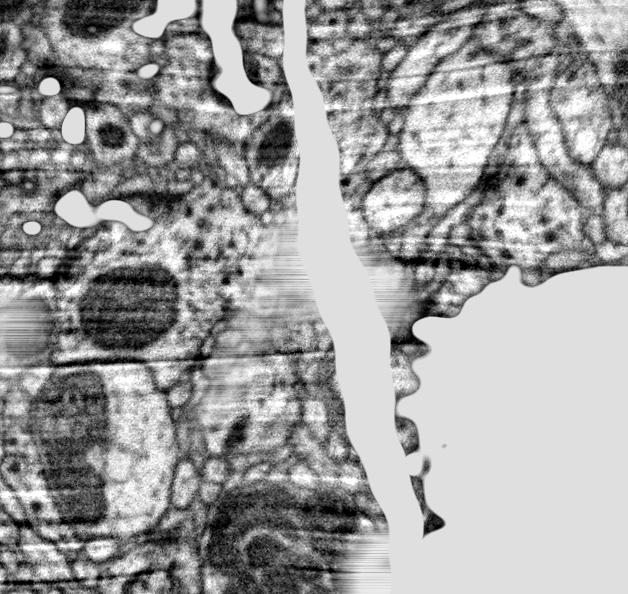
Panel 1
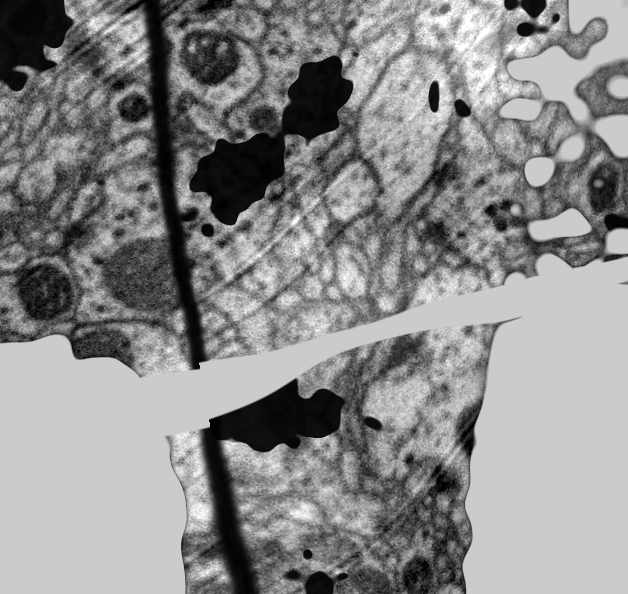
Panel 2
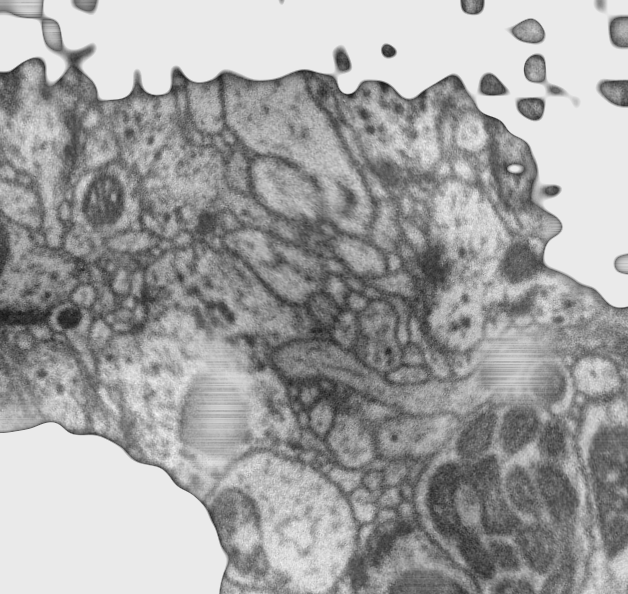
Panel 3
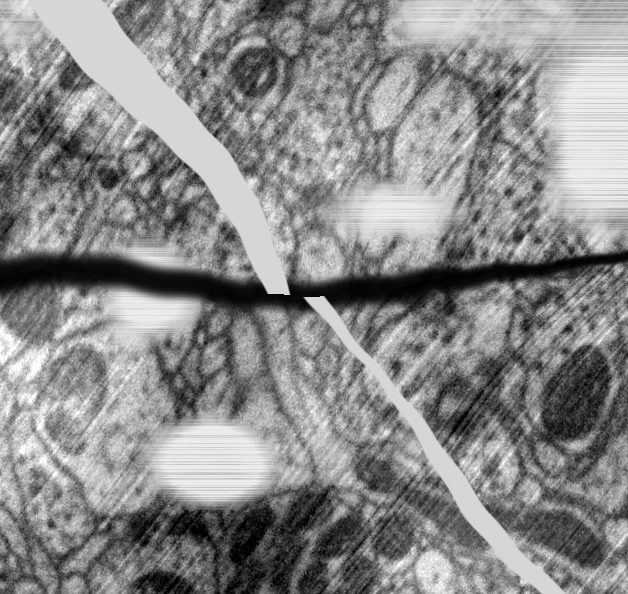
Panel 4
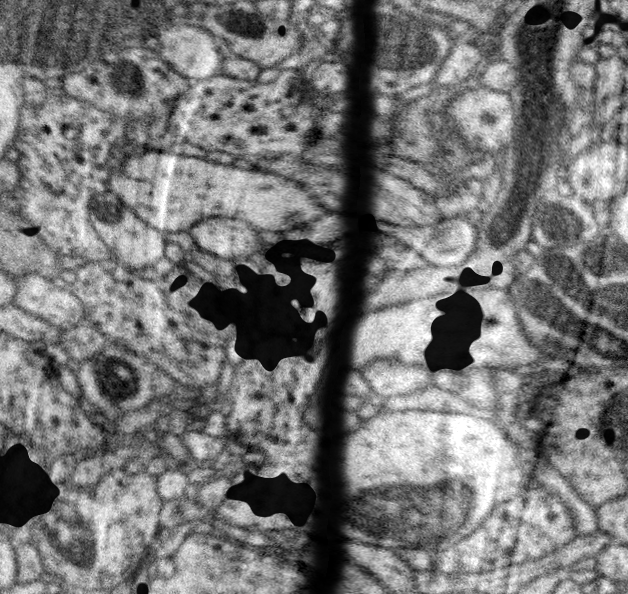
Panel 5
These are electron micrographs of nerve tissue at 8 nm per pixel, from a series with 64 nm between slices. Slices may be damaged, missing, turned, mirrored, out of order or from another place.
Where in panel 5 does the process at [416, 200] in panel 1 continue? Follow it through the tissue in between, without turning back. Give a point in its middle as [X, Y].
[229, 237]

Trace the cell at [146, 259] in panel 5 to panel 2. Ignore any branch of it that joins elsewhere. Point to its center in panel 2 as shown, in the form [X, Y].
[371, 60]

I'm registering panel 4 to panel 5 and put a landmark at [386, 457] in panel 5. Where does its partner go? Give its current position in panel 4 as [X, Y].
[129, 393]

